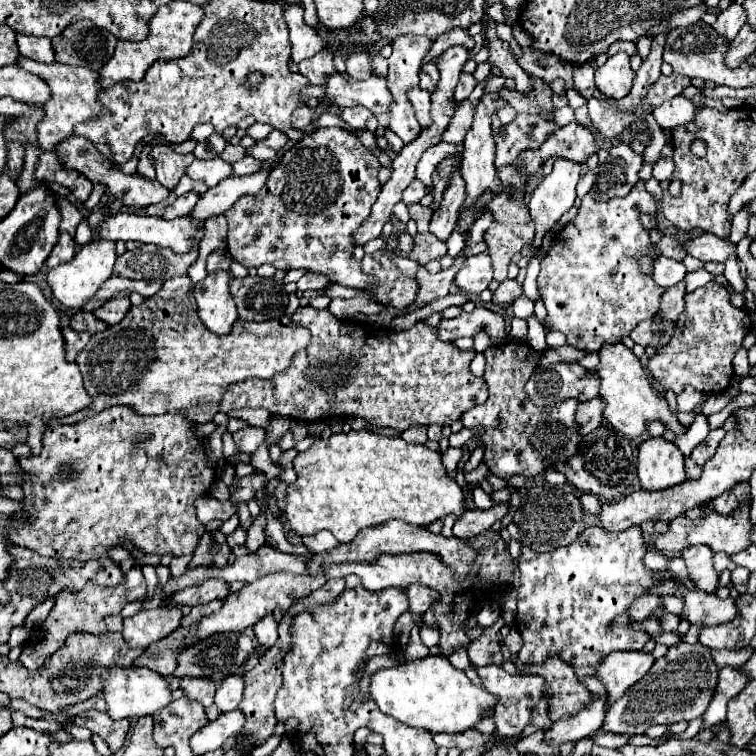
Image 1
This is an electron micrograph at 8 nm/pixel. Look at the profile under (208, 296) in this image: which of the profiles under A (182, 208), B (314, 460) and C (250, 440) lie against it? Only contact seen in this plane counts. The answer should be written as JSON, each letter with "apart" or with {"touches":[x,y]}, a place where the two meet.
{"A":"apart","B":"apart","C":"apart"}

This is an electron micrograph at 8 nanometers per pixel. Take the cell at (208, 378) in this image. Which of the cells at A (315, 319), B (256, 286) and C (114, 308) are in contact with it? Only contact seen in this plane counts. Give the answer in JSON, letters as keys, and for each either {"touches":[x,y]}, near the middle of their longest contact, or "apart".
{"A":{"touches":[277,373]},"B":{"touches":[261,321]},"C":{"touches":[122,318]}}

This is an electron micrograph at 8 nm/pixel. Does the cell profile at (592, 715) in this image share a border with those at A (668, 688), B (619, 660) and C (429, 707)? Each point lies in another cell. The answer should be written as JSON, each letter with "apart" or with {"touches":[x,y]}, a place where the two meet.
{"A":{"touches":[603,719]},"B":{"touches":[608,700]},"C":"apart"}

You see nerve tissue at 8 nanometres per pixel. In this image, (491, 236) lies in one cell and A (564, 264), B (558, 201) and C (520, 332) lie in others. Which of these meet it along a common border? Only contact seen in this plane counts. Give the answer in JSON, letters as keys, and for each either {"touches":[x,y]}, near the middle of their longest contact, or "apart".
{"A":"apart","B":{"touches":[534,230]},"C":"apart"}

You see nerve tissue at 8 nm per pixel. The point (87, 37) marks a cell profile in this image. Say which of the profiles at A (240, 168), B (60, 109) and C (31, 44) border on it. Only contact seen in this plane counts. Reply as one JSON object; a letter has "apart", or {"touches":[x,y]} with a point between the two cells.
{"A":"apart","B":{"touches":[77,66]},"C":{"touches":[52,49]}}

